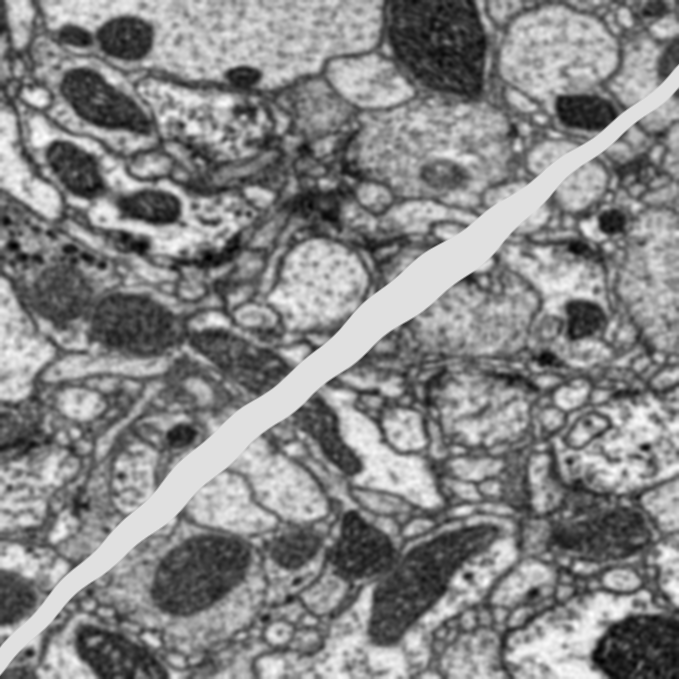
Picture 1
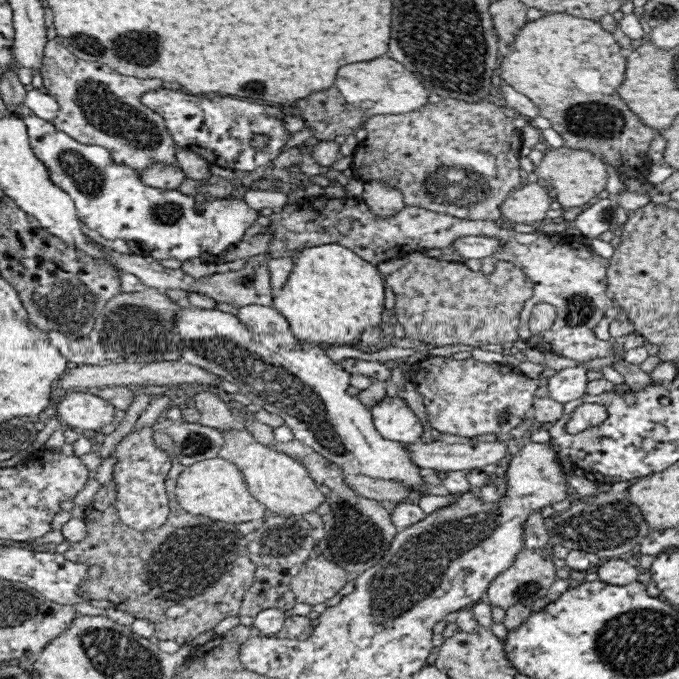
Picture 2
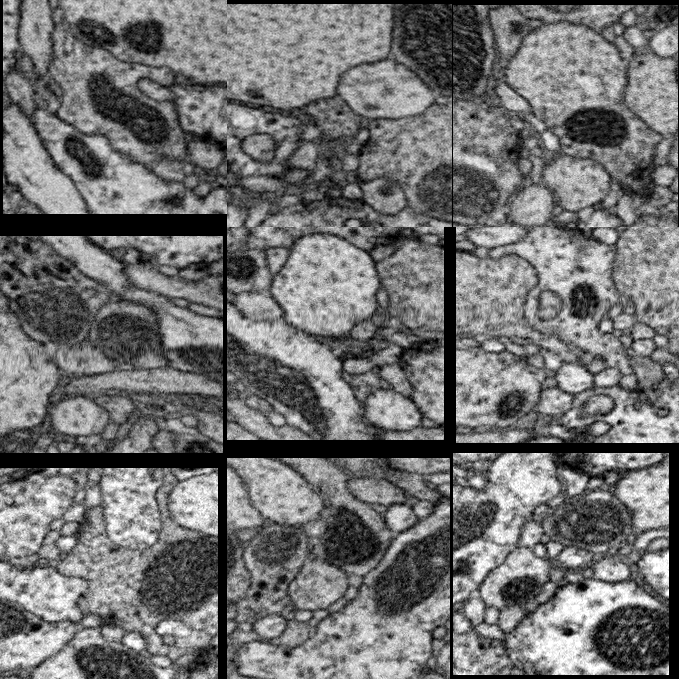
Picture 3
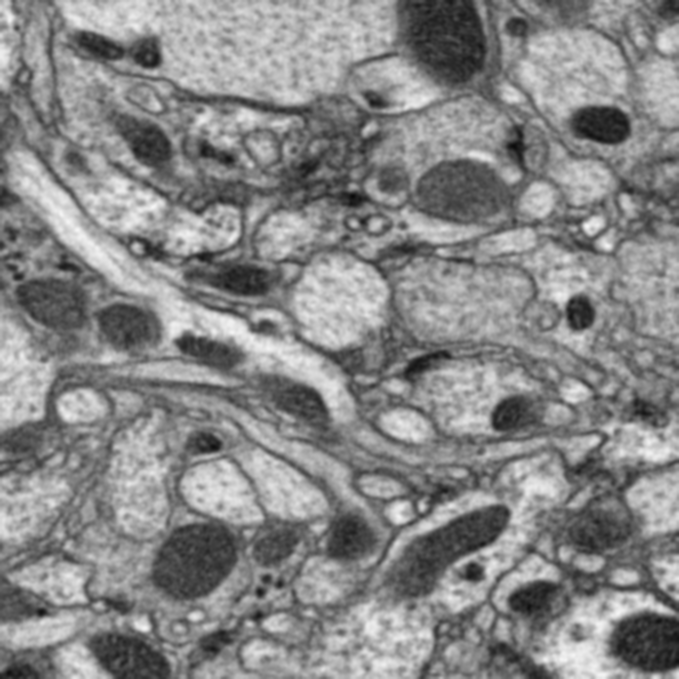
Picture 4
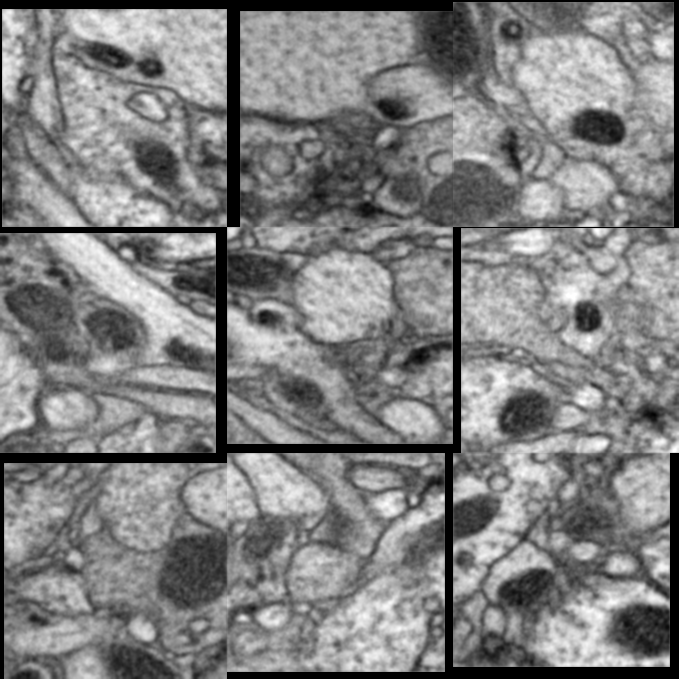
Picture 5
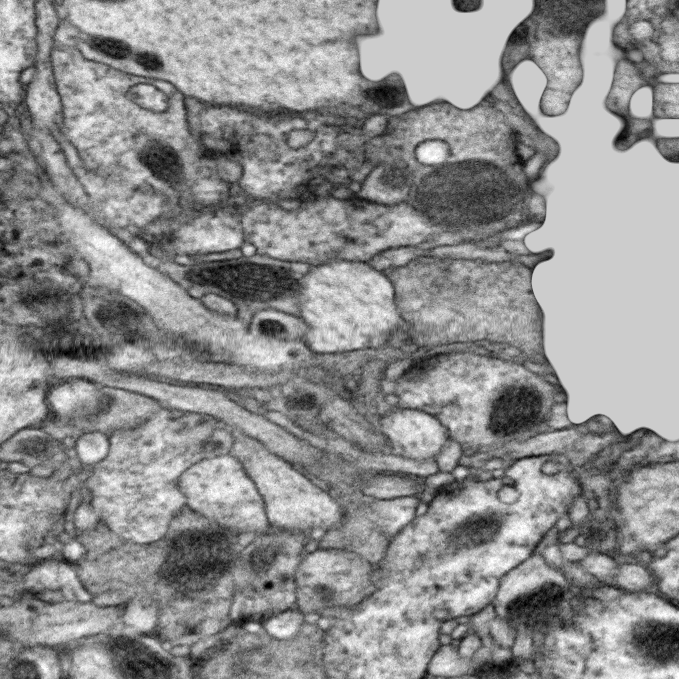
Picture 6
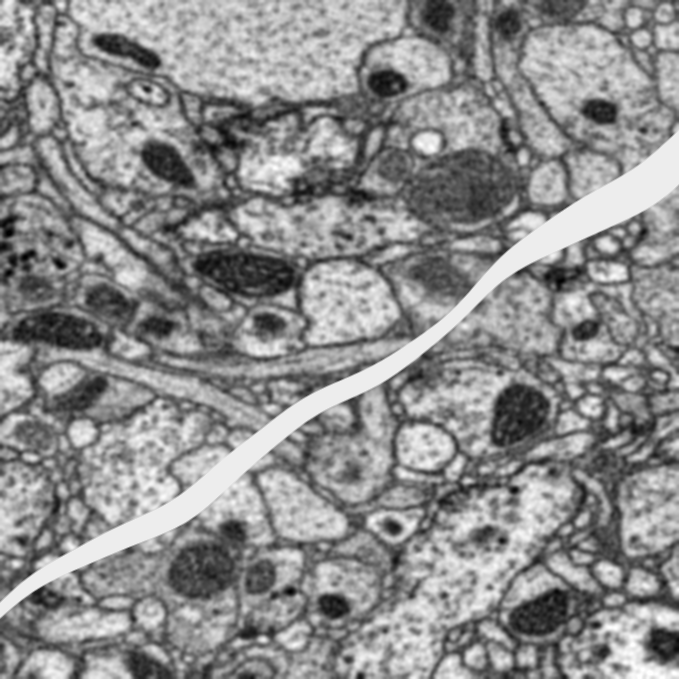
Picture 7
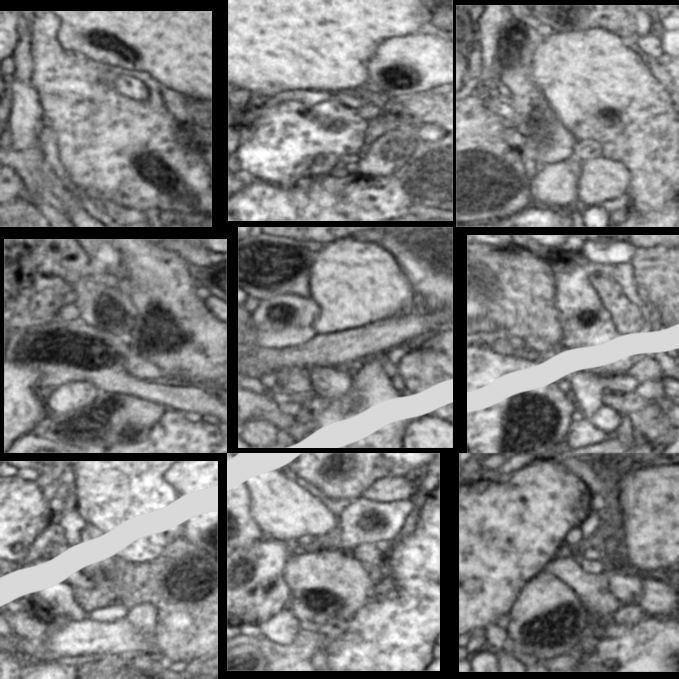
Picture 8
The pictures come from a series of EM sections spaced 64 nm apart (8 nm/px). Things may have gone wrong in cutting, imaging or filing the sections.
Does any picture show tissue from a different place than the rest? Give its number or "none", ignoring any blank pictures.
none

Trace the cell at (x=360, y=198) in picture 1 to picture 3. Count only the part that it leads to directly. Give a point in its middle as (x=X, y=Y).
(x=385, y=195)

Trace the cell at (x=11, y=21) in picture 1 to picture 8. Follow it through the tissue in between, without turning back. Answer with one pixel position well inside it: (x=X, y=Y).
(x=25, y=120)

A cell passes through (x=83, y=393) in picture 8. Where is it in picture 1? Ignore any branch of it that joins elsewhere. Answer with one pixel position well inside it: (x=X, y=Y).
(x=78, y=404)

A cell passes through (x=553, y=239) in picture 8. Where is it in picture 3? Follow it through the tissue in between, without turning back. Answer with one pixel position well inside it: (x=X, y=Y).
(x=494, y=236)

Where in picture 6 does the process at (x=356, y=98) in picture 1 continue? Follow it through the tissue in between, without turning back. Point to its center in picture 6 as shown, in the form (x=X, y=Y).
(x=393, y=85)

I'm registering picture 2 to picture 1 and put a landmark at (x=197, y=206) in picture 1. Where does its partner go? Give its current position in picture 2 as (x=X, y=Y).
(x=201, y=210)

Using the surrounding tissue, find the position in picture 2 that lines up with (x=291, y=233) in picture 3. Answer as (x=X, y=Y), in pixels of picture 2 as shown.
(x=300, y=246)

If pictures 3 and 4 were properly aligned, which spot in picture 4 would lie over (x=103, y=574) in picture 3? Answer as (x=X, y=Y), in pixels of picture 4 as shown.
(x=112, y=559)

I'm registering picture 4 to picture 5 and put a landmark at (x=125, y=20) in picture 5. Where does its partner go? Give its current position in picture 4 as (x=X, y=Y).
(x=123, y=11)

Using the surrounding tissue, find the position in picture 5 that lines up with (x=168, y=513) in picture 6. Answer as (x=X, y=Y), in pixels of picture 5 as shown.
(x=171, y=523)

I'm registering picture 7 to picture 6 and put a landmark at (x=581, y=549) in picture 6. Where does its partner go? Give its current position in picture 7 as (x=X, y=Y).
(x=584, y=553)

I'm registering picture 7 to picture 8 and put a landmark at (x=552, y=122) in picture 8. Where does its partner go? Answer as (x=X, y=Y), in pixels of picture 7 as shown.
(x=546, y=118)

